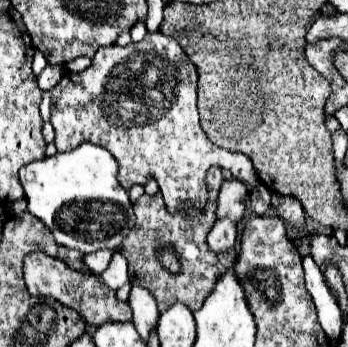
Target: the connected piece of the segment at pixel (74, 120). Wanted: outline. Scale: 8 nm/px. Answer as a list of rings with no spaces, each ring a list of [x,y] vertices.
[[[148,32],[144,40],[130,42],[128,46],[104,46],[92,58],[92,64],[82,72],[64,72],[62,80],[50,90],[52,94],[52,116],[50,122],[56,130],[56,148],[60,152],[76,148],[80,142],[92,142],[104,146],[120,164],[120,184],[130,190],[132,184],[146,184],[148,176],[154,176],[160,192],[164,194],[166,206],[170,212],[180,210],[182,206],[196,204],[198,208],[206,206],[206,184],[204,174],[210,166],[228,168],[236,180],[240,180],[246,190],[256,190],[260,178],[252,166],[252,160],[240,152],[224,150],[208,140],[200,126],[198,106],[198,72],[184,48],[180,48],[176,38],[164,36],[162,32]]]

